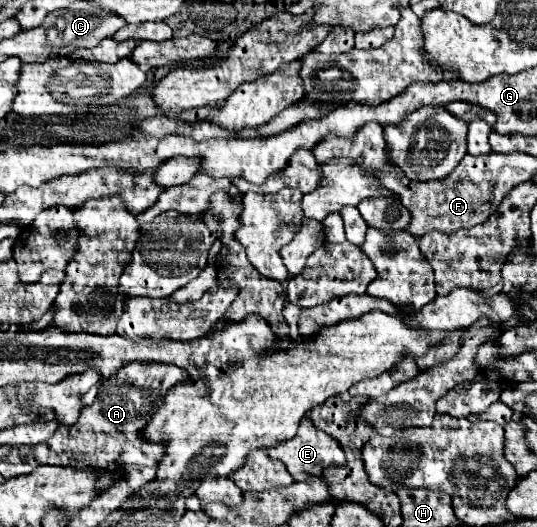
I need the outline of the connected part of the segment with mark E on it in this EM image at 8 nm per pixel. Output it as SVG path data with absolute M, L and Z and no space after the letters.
M303 417L297 435L289 439L289 443L273 447L273 451L267 451L267 455L271 459L283 461L295 481L321 477L323 469L331 463L345 463L345 453L341 451L341 445L325 431L313 427L307 417Z

